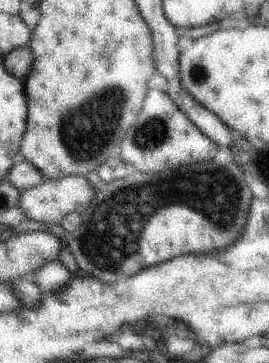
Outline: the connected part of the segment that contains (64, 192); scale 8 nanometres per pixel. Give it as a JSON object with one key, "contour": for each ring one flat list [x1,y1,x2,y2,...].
{"contour":[[62,177,62,179,56,179,56,181,46,180,36,187,22,191,18,207,25,213,27,219,47,225,61,224,64,217,70,213,84,214,97,193,98,190,94,189,84,177]]}

